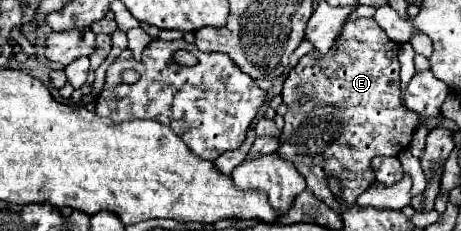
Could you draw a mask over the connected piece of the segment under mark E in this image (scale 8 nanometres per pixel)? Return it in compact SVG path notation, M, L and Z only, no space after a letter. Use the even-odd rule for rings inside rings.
M357 19L357 21L351 21L351 23L347 23L347 25L343 27L341 37L337 39L335 47L333 47L327 55L321 55L321 57L319 57L319 55L313 53L313 51L307 53L307 55L303 55L303 57L299 59L299 63L291 69L291 73L289 73L285 85L283 85L283 103L289 107L289 111L287 111L287 115L285 115L285 127L283 127L281 135L279 135L279 149L277 149L277 155L283 157L285 161L291 161L291 163L297 167L297 171L303 173L303 177L305 177L305 181L307 181L307 189L309 189L319 201L323 201L327 207L331 207L331 209L337 211L337 213L341 213L343 207L341 207L341 203L337 201L335 193L333 193L331 187L329 187L329 175L337 177L337 181L339 181L339 185L341 185L341 201L343 201L343 205L345 205L345 207L353 207L355 199L357 199L365 189L369 189L369 187L375 183L375 171L371 169L371 159L373 159L373 157L381 157L381 155L399 155L399 153L403 153L403 151L409 147L411 137L413 137L413 131L415 131L415 127L417 127L417 123L419 123L417 117L415 117L415 113L407 111L405 105L401 103L401 97L399 97L399 61L397 61L397 51L399 51L399 49L401 49L401 45L395 43L395 41L391 41L391 39L387 37L387 33L385 33L373 19Z

